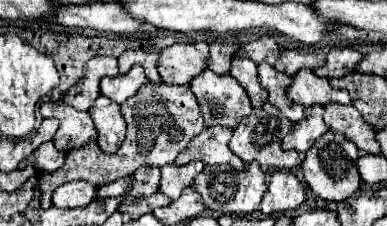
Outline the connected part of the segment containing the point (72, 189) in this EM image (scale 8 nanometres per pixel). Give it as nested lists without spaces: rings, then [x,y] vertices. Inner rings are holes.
[[[72,181],[64,183],[54,191],[52,203],[56,207],[68,209],[68,207],[86,207],[96,199],[96,187],[90,185],[88,181]]]

